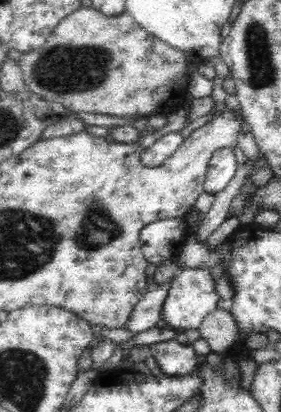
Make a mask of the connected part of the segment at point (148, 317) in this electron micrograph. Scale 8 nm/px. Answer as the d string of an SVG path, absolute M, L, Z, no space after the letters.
M152 281L148 285L148 293L134 307L134 313L126 325L130 333L138 335L140 331L148 331L156 327L156 323L162 319L162 307L164 307L164 299L168 297L168 289L170 289L170 283L158 285Z

